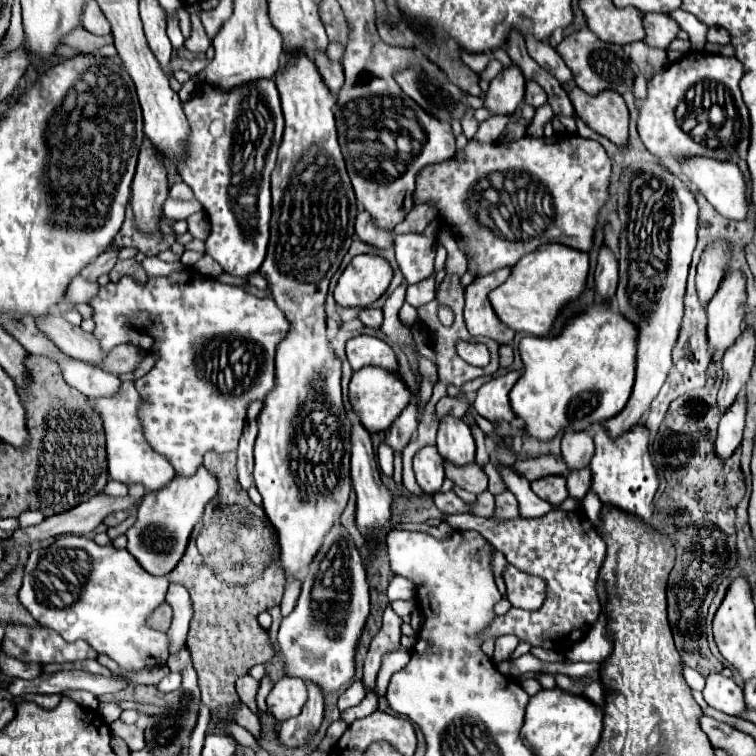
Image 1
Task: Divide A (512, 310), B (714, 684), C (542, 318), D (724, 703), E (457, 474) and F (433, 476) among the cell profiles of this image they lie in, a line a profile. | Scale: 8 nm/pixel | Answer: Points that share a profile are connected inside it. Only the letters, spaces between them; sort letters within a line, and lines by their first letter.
A C
B D
E
F

